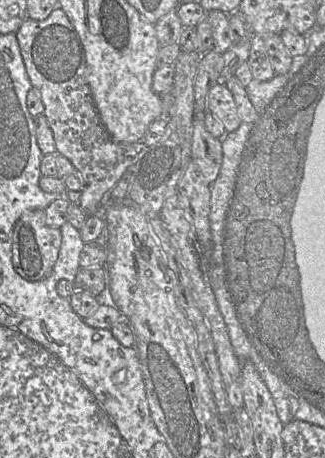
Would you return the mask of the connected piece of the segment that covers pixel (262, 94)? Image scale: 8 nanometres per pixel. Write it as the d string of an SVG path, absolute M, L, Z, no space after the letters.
M305 54L294 56L287 73L275 74L272 79L267 81L260 81L253 78L245 87L249 100L259 115L263 113L276 93L293 76L307 58L308 56L305 56Z

